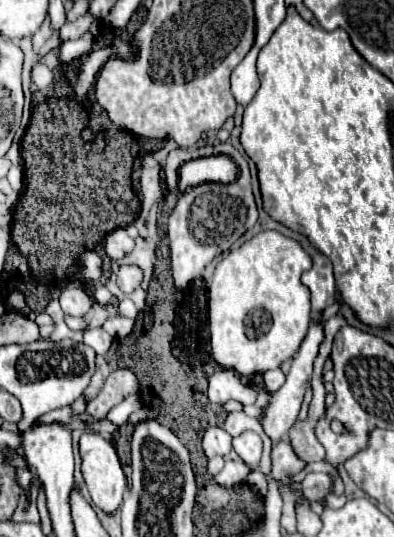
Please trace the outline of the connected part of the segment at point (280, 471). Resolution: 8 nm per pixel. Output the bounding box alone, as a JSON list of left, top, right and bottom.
[271,438,305,482]

